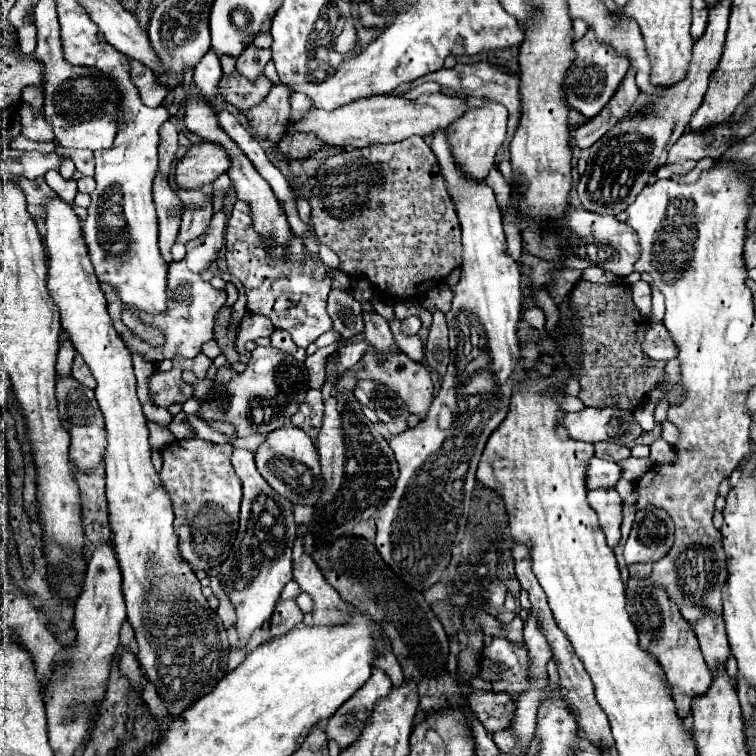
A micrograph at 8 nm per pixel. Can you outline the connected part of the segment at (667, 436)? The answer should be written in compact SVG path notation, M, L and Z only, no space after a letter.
M661 422L661 438L671 446L675 446L679 440L679 430L671 422Z

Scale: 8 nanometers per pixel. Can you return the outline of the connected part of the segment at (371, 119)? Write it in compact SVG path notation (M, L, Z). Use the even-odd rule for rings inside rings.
M423 94L415 100L407 100L403 96L371 96L367 100L357 100L355 104L347 104L335 112L323 112L323 110L311 110L305 114L295 128L299 132L315 132L319 140L323 140L327 146L373 146L373 144L387 144L387 142L401 142L409 136L433 136L435 132L445 130L449 124L453 124L457 118L461 118L467 112L465 100L457 96L445 96L445 94Z

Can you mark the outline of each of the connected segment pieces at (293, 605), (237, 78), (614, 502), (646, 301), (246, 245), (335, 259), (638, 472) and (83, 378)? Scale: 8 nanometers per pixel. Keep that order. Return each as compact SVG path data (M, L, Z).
M281 600L271 616L271 636L279 638L303 622L303 612L295 600Z
M237 70L231 74L223 74L219 80L219 94L225 102L233 104L241 114L245 114L251 106L257 106L271 90L271 80L261 74L255 82L247 80Z
M599 488L587 494L587 502L599 516L607 544L615 548L621 540L621 496L615 488Z
M639 280L639 282L635 282L631 288L633 288L633 302L635 302L635 306L637 306L645 316L649 316L649 314L651 314L651 286L649 286L647 282Z
M237 200L225 228L225 250L227 250L225 260L231 276L237 278L245 288L249 312L267 316L275 328L287 330L293 342L301 348L307 348L323 332L333 328L331 318L325 310L327 294L331 290L329 268L325 268L323 264L319 264L319 260L309 256L299 236L291 238L291 244L287 246L289 254L285 262L283 258L275 260L267 252L267 246L259 238L257 230L253 228L249 204Z
M317 240L317 244L319 244L319 256L321 256L321 260L323 260L327 266L339 270L339 266L341 266L341 264L339 264L339 256L337 256L335 252L327 250L327 246L323 246L319 240Z
M631 456L631 462L623 460L617 466L621 468L621 472L627 472L627 480L635 482L637 478L641 478L651 468L651 460L649 458L633 458Z
M77 354L75 356L75 362L73 362L73 372L71 372L71 376L79 382L79 384L83 384L83 386L89 386L89 388L95 388L95 378L93 378L93 374L91 374L91 370L87 368L87 364L83 362L83 358Z

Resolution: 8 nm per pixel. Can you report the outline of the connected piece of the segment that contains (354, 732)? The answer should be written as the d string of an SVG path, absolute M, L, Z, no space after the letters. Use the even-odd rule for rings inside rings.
M373 668L371 678L367 680L367 684L363 684L331 718L329 718L329 726L327 726L327 738L333 738L339 748L347 748L351 746L367 718L373 712L373 706L379 698L387 696L387 692L391 690L391 680L387 678L387 674L381 668Z

